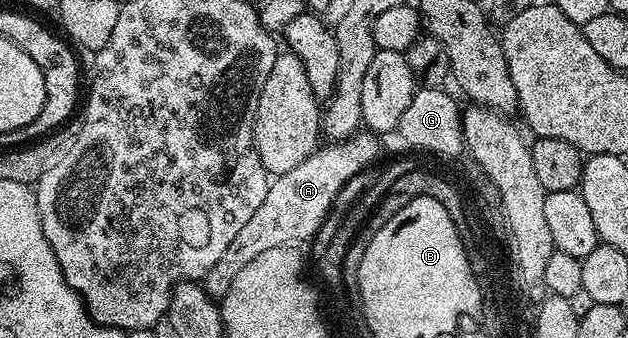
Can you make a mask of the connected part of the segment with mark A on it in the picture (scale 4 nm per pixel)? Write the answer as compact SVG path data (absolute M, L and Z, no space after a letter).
M359 130L348 140L331 142L318 148L299 166L276 177L270 183L262 205L251 214L250 221L235 234L235 239L227 246L226 252L202 277L204 291L214 298L223 298L229 292L235 275L259 254L314 239L346 182L351 177L360 175L366 169L364 167L378 156L378 140L380 139L376 133Z

